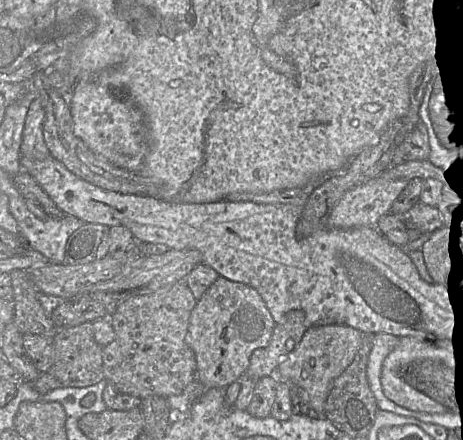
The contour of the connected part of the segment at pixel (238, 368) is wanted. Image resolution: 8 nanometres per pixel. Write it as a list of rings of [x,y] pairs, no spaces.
[[[219,276],[196,301],[189,319],[187,343],[196,358],[196,380],[211,389],[226,388],[241,379],[252,353],[267,346],[275,325],[265,302],[255,289]]]

